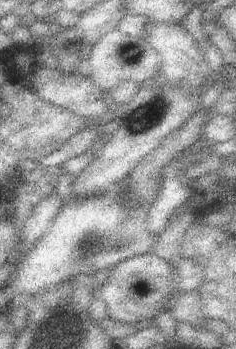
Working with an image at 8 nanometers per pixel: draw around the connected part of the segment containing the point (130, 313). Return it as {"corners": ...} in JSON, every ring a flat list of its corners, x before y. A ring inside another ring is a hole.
{"corners":[[142,253,116,265,106,272,106,278,98,289,98,295,104,300,107,317,127,324,137,324,156,317,166,300,173,295,170,290,170,262,154,256,154,253]]}

